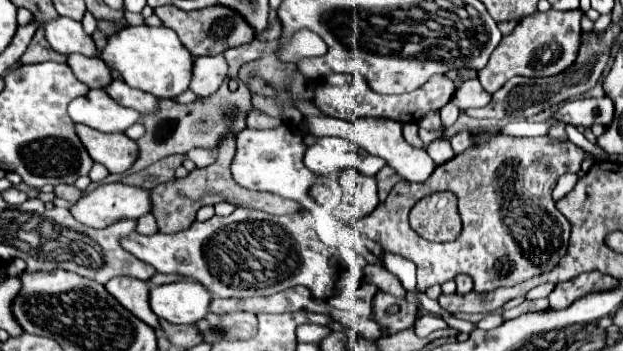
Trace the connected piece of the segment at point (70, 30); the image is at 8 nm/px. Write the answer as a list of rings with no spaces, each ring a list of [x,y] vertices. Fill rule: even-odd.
[[[57,17],[53,21],[47,21],[43,29],[45,29],[45,39],[57,53],[63,55],[81,53],[87,57],[93,57],[97,53],[93,39],[83,31],[81,23],[71,21],[69,17]]]

